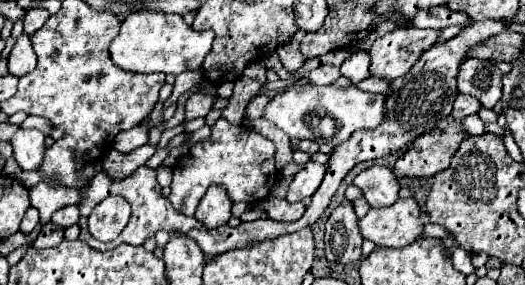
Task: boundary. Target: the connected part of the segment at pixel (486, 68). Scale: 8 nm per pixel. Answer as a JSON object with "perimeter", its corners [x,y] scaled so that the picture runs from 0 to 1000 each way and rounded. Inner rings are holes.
{"perimeter":[[[890,204],[870,267],[870,309],[878,330],[905,337],[924,379],[939,379],[954,344],[954,246],[935,211]]]}

